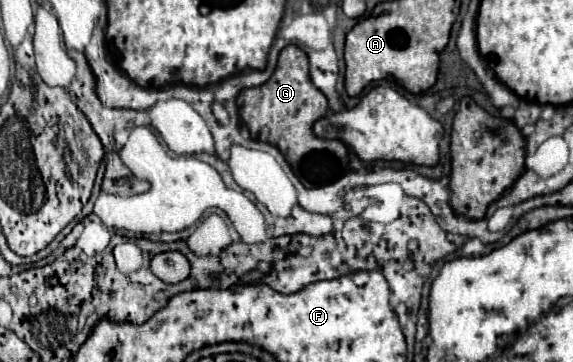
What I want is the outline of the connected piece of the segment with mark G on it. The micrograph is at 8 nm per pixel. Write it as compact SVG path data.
M298 45L284 47L274 75L260 87L242 89L236 105L252 139L276 145L304 187L334 183L350 171L346 145L342 141L324 141L312 131L314 121L328 113L328 101L322 91L312 85L308 75L308 57Z

